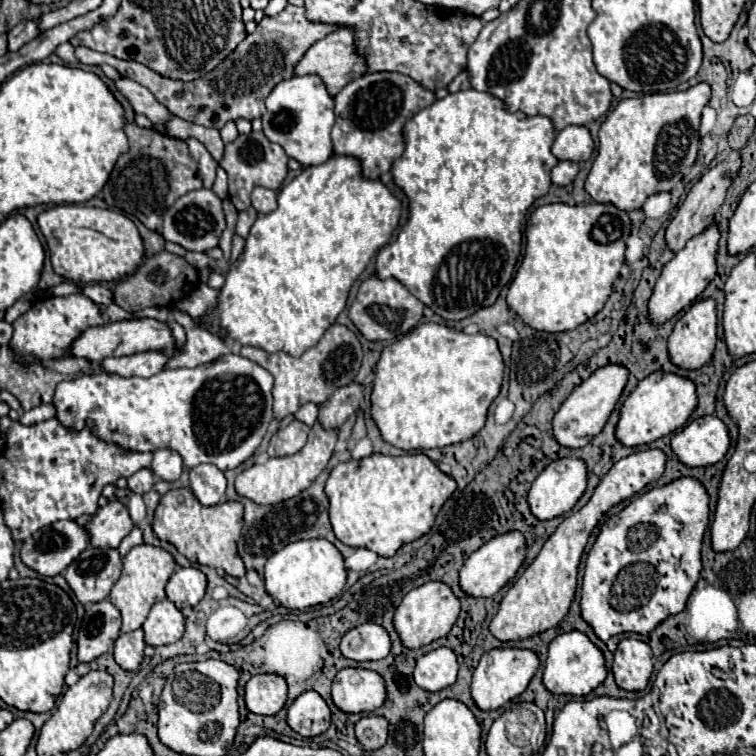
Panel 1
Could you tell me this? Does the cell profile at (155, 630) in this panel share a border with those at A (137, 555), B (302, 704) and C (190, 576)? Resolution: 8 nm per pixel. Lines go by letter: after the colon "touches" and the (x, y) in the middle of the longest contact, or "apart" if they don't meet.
A: touches (149, 611)
B: apart
C: touches (173, 603)

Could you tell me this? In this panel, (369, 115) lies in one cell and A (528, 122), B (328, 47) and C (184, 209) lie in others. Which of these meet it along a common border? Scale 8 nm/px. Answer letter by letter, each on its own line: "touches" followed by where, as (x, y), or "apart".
A: touches (403, 134)
B: touches (347, 83)
C: apart

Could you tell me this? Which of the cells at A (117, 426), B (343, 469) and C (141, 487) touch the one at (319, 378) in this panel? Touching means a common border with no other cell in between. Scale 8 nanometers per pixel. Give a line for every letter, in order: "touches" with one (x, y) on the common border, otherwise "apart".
A: touches (269, 373)
B: apart
C: apart

